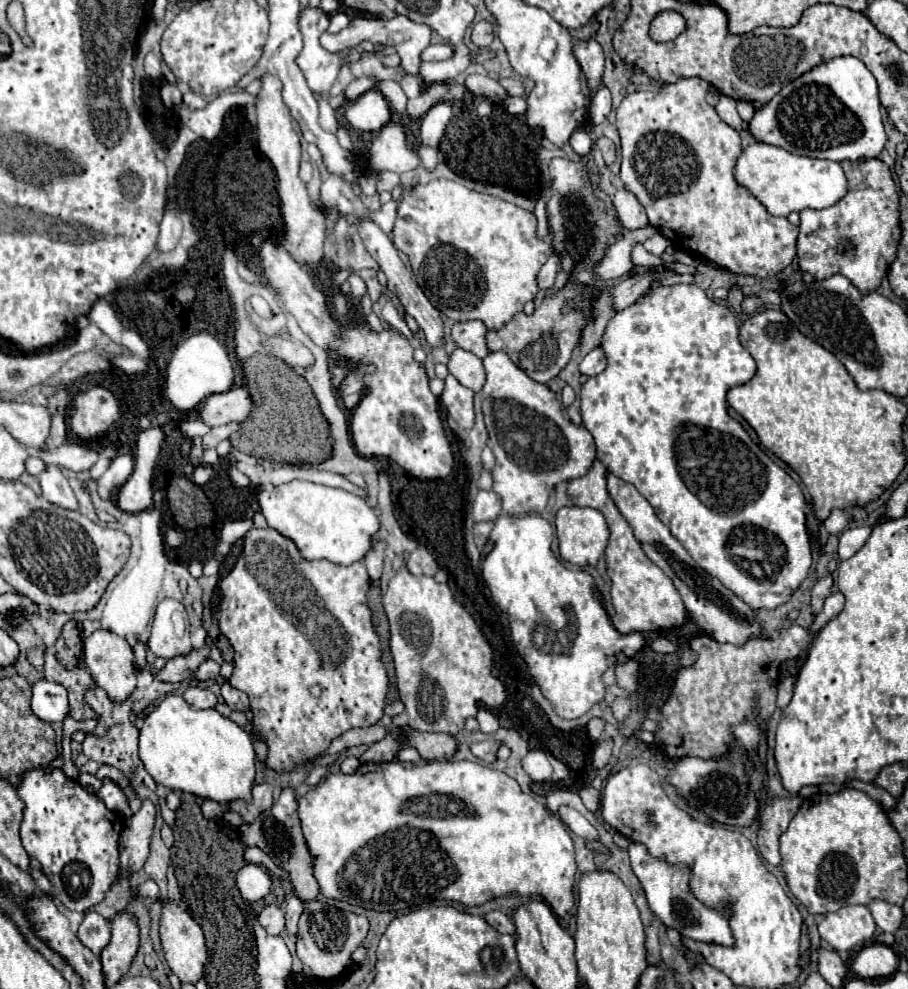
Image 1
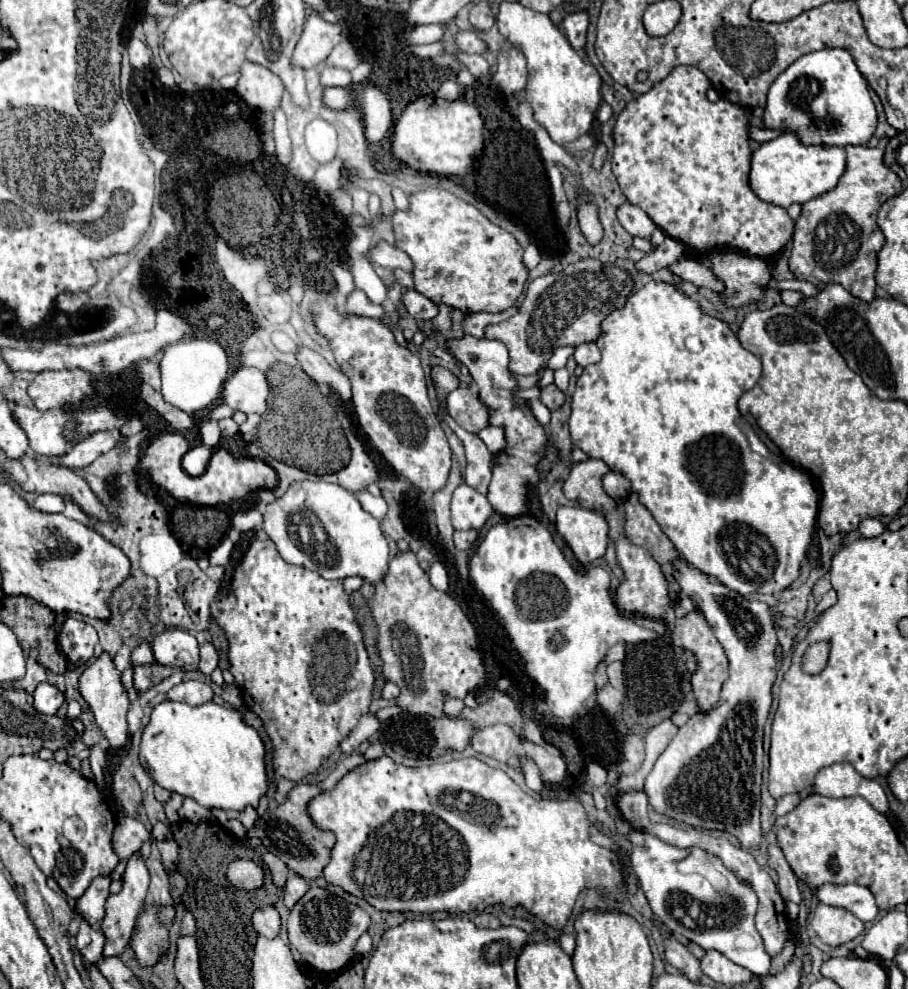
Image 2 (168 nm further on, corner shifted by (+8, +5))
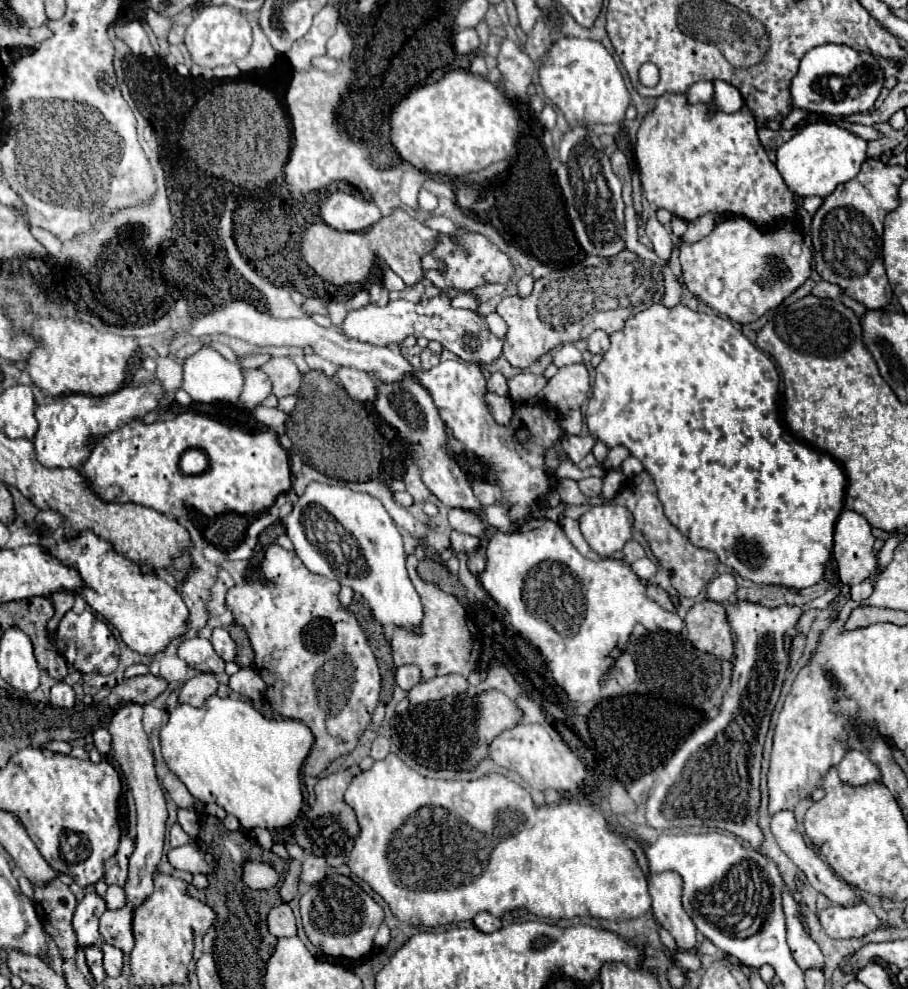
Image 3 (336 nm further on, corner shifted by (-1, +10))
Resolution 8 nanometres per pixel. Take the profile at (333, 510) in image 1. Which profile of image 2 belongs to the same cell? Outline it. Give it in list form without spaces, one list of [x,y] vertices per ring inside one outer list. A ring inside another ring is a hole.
[[[294,481],[282,497],[266,505],[262,529],[276,543],[286,563],[312,569],[324,579],[346,579],[350,575],[360,575],[364,581],[378,583],[388,571],[388,543],[384,533],[380,531],[380,521],[366,513],[354,499],[354,495],[340,485],[324,481]]]

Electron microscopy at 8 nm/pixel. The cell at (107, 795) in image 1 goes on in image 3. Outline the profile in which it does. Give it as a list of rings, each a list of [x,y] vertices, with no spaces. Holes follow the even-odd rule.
[[[97,728],[97,732],[93,732],[95,738],[95,748],[101,752],[101,756],[105,756],[111,750],[111,736],[107,728]]]

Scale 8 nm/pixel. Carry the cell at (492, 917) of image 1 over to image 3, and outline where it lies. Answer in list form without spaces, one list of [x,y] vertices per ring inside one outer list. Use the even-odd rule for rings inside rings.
[[[481,912],[473,918],[473,926],[479,930],[479,932],[495,932],[501,928],[501,920],[491,916],[489,912]]]

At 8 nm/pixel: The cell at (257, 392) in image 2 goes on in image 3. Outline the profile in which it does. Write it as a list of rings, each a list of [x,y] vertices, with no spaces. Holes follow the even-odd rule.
[[[275,356],[267,364],[261,366],[261,370],[267,372],[267,376],[273,382],[273,394],[277,398],[297,394],[301,386],[301,372],[297,370],[295,362],[287,356]]]

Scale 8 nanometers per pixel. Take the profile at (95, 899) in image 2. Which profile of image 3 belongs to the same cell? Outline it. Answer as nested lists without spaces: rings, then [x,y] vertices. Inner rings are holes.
[[[87,894],[73,914],[73,930],[77,936],[77,948],[87,948],[89,944],[97,944],[99,934],[99,918],[105,912],[105,900],[99,894]]]

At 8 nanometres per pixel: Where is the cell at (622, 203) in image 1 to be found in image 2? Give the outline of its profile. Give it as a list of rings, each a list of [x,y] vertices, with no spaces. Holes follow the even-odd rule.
[[[622,203],[618,209],[616,209],[616,215],[618,215],[618,221],[620,225],[632,235],[632,237],[644,237],[644,239],[650,239],[652,231],[656,229],[656,225],[650,221],[650,217],[636,205],[630,205],[630,203]]]

